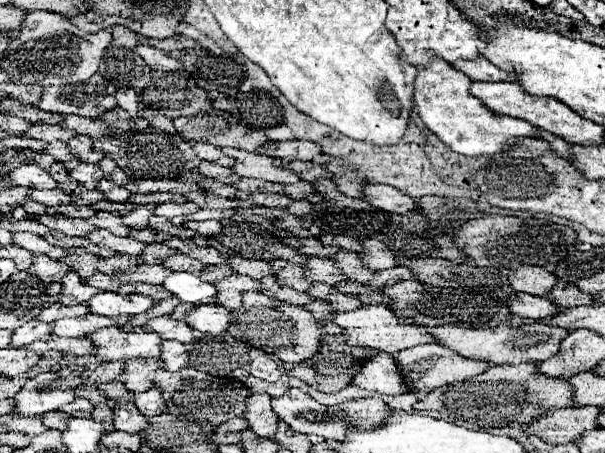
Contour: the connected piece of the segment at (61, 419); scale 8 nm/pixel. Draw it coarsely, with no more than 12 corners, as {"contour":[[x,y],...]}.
{"contour":[[61,410],[43,414],[47,428],[63,430],[69,416]]}

